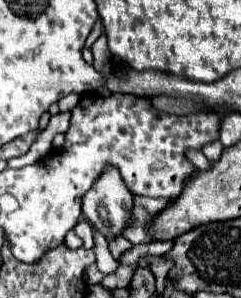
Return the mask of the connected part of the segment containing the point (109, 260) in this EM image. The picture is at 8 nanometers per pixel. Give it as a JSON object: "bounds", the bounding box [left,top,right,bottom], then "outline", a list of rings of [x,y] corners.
{"bounds":[94,230,118,276],"outline":[[[94,230],[94,234],[96,234],[96,248],[94,248],[96,266],[98,266],[98,270],[100,270],[104,276],[114,274],[116,268],[118,268],[118,262],[116,262],[116,260],[112,258],[112,254],[108,252],[108,242],[102,238],[102,234],[98,234],[96,230]]]}

